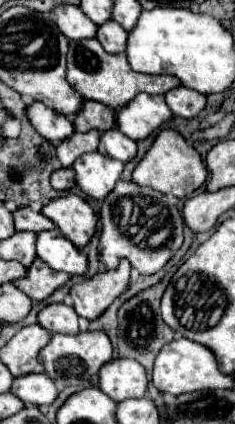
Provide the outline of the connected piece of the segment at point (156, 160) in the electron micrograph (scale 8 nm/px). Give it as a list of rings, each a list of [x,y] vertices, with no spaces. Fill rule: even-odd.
[[[163,129],[143,161],[133,171],[133,181],[141,187],[157,189],[159,193],[171,193],[179,199],[189,197],[195,189],[199,189],[207,179],[207,167],[201,161],[199,153],[173,129]]]

